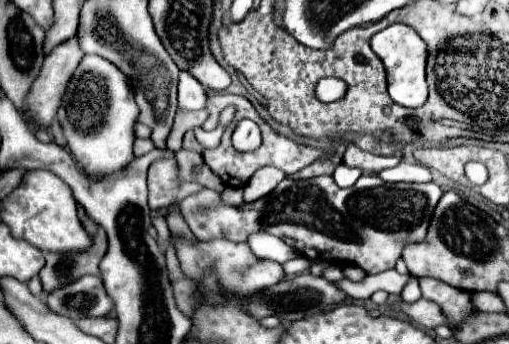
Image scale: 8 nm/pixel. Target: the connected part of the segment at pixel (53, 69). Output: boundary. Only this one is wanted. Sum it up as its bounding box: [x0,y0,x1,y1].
[27,36,85,126]

